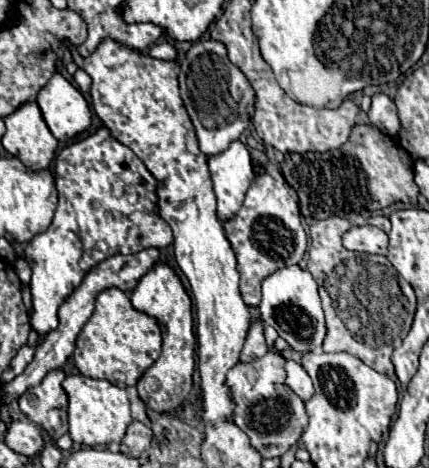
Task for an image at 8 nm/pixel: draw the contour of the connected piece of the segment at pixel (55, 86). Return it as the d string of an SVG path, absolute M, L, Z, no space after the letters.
M59 73L39 89L37 105L49 131L59 141L67 141L91 125L91 111L85 97Z

